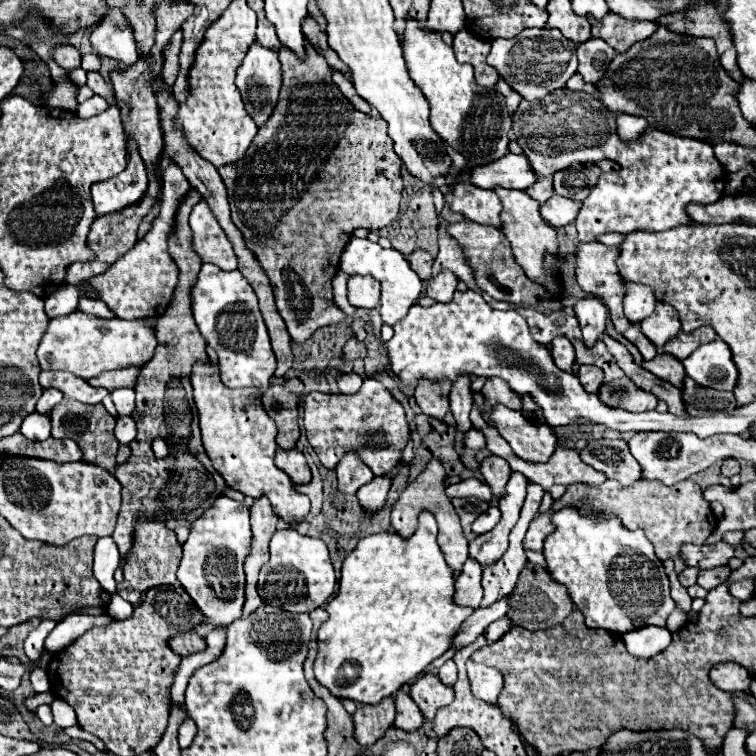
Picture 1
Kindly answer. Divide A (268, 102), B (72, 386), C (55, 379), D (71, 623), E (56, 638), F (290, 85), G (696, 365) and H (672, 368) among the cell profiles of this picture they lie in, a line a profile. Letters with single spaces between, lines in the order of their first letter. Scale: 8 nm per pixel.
A
B C
D E
F
G
H

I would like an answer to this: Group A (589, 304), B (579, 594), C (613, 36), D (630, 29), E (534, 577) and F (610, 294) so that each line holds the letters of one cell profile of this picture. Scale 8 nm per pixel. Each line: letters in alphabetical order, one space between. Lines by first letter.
A
B
C D
E
F

